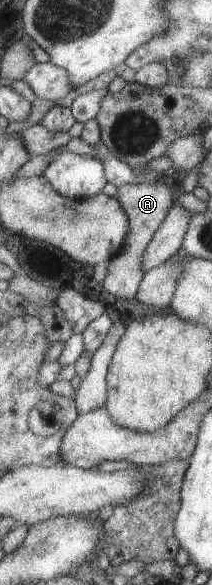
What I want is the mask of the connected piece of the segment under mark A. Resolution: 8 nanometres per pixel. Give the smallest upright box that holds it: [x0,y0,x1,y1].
[102,182,176,300]

